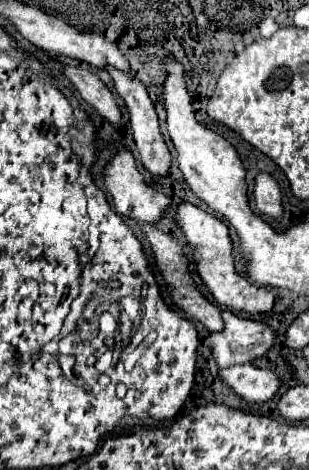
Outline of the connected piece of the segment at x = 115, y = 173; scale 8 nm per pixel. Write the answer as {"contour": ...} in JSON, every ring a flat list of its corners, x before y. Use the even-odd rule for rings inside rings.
{"contour":[[117,144,117,156,109,162,107,170,105,170,105,180,103,180,103,186,105,190,111,194,113,198,113,204,117,206,115,212,121,214,121,216,127,216,127,218,133,218,137,220,139,224,157,224,167,208,171,206,171,200,163,194,157,194,153,188,149,188,145,182,143,182,143,176,141,172,135,168,135,160,133,160,133,154,123,148,121,144]]}

